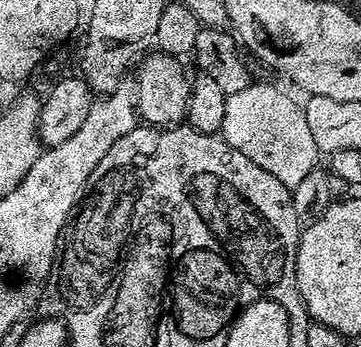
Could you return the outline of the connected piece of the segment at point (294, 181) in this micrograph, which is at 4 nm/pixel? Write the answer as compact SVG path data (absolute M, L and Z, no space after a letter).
M253 83L246 91L229 93L226 96L226 111L220 128L224 141L230 143L246 159L254 159L266 174L274 175L283 185L294 186L302 183L310 171L317 168L318 150L303 108L292 97L287 97L272 85Z

